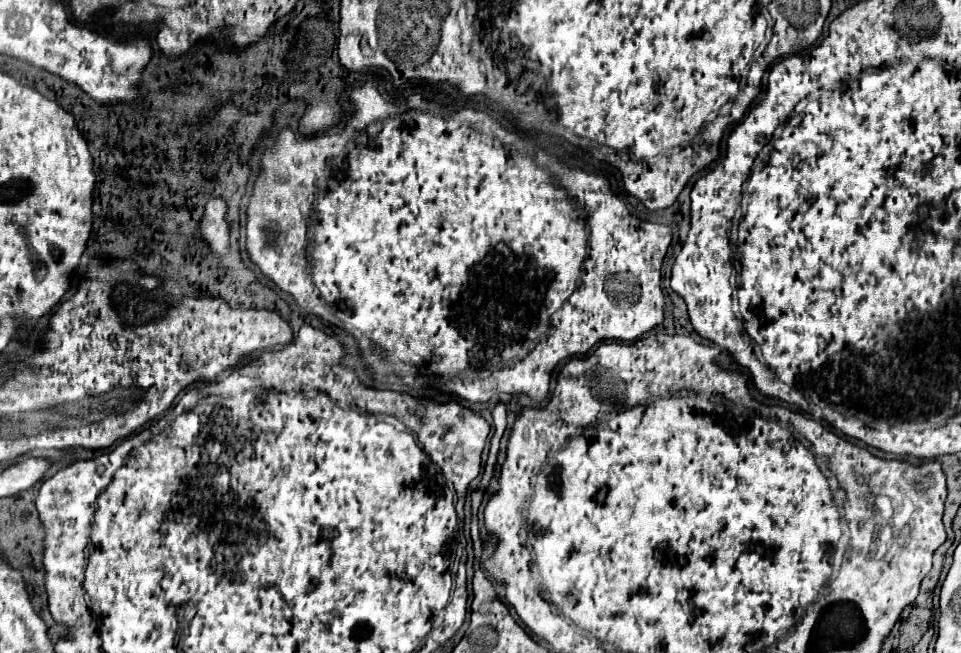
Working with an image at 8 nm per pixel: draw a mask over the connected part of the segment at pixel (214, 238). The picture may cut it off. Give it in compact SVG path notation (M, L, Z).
M213 198L205 206L205 216L201 220L199 234L207 240L213 252L229 252L229 222L225 220L225 202Z

